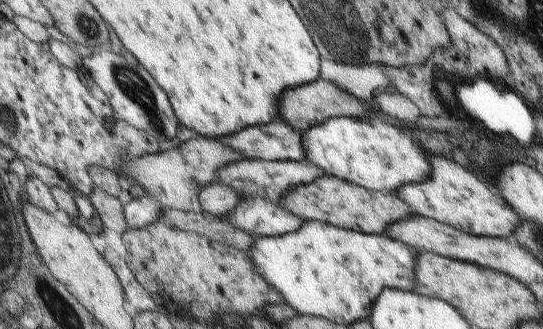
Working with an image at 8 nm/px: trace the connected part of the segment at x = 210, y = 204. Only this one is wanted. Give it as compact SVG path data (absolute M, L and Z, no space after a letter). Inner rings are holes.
M213 182L201 190L199 199L205 214L210 213L214 217L224 217L238 206L242 196L222 182Z

